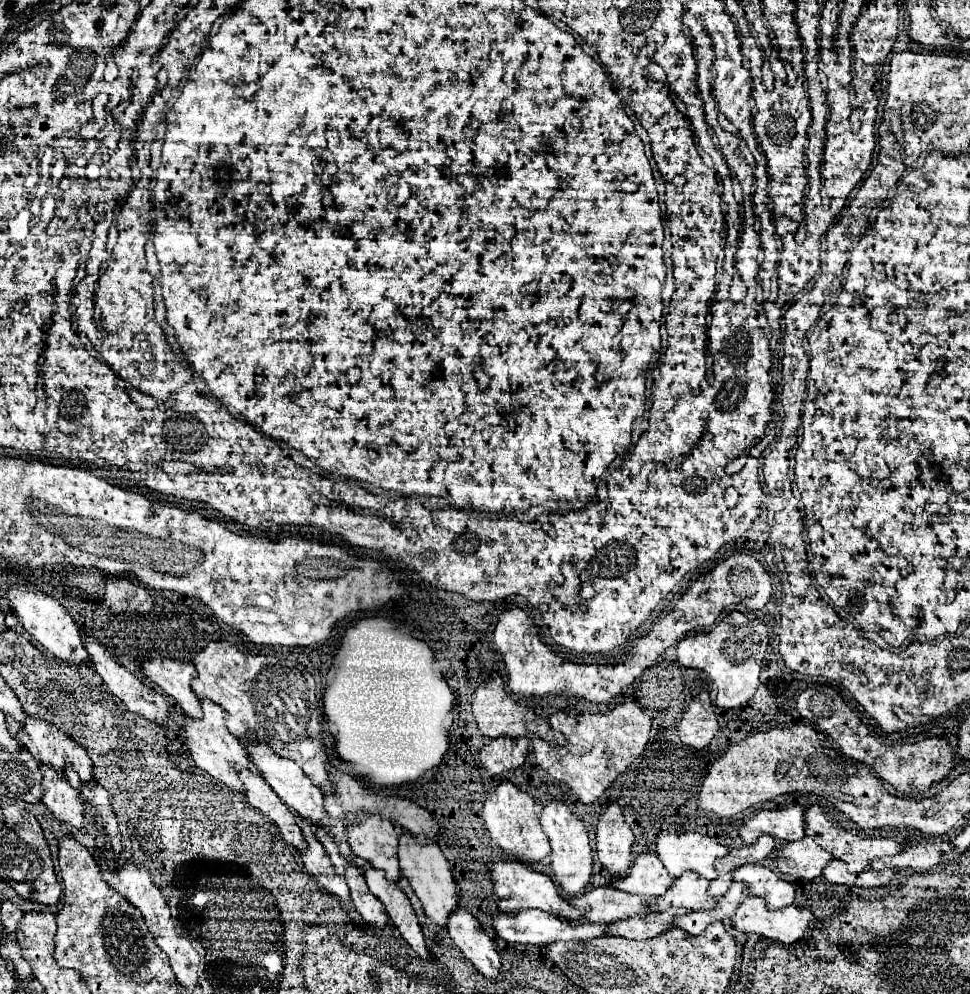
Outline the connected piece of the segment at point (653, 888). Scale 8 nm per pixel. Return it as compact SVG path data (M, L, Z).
M646 853L638 855L628 875L614 881L612 887L640 897L660 897L672 887L672 883L674 879L662 867L660 859L654 853Z

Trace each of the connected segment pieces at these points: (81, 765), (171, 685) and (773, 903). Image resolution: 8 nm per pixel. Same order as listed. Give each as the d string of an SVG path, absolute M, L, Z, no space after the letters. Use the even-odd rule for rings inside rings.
M28 717L26 723L18 727L14 737L34 755L38 763L52 767L58 775L64 775L66 765L72 765L84 783L94 781L88 753L66 733L44 729L42 719Z
M160 655L146 661L142 669L150 681L154 681L166 695L170 695L188 717L202 719L200 699L190 687L190 681L196 677L196 667L192 663Z
M748 863L734 869L732 879L748 883L752 895L766 899L770 909L782 909L794 901L794 885L760 863Z

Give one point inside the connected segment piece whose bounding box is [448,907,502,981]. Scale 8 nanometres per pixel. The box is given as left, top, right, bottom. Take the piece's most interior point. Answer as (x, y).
(466, 932)

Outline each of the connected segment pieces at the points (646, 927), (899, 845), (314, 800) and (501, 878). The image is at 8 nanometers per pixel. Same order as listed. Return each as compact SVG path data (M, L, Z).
M650 915L650 917L630 917L630 919L622 919L618 923L612 923L610 925L610 935L644 941L644 939L656 937L658 933L668 931L670 927L674 927L674 925L658 921L656 915Z
M818 797L818 803L806 809L806 835L810 835L822 849L830 851L836 859L846 861L848 869L854 873L870 869L870 863L878 857L898 855L906 849L906 845L918 845L932 839L932 835L926 835L914 827L884 827L884 835L874 835L874 829L858 827L850 817L840 815L840 811L822 797Z
M250 743L246 745L246 751L250 753L250 759L254 761L254 765L258 767L258 771L264 775L264 779L268 781L268 785L276 791L276 795L290 807L294 809L300 817L308 819L310 823L322 827L336 843L338 843L338 849L340 849L340 855L348 861L348 863L356 863L356 857L348 845L348 839L346 839L346 827L342 825L340 819L334 819L326 813L324 809L324 793L320 787L312 785L310 779L302 773L302 769L292 761L292 759L286 759L286 757L280 757L276 755L274 751L270 751L270 747L266 747L264 743Z
M502 859L498 861L498 875L496 875L496 865L492 867L492 877L494 877L494 897L498 899L498 907L500 911L508 913L508 911L520 911L520 909L542 909L548 913L554 913L558 917L566 917L570 921L574 919L584 919L584 911L574 909L566 899L562 899L560 895L556 895L556 885L552 883L552 879L544 873L538 873L518 861L512 859Z

